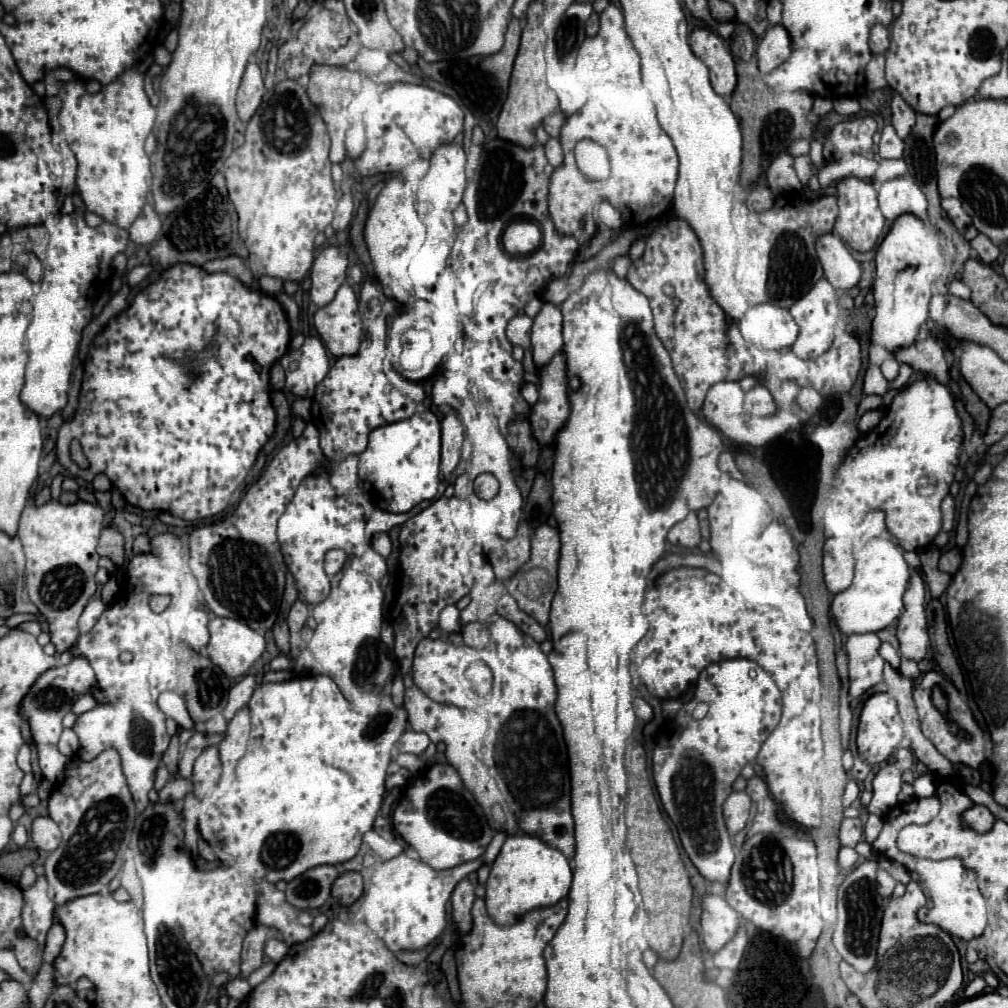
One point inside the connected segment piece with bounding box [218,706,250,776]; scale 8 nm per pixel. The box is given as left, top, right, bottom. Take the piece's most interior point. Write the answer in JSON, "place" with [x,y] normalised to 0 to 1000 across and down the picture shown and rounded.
{"place":[230,742]}

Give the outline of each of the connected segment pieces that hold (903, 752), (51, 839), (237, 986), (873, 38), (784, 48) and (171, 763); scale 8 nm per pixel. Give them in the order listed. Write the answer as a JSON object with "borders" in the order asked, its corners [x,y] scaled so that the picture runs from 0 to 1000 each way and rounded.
{"borders":[[[[893,742],[893,744],[887,746],[887,758],[889,758],[895,766],[899,766],[899,764],[905,760],[905,756],[907,756],[907,750],[905,750],[903,742]]],[[[38,810],[38,812],[34,812],[34,815],[32,815],[30,831],[36,842],[52,845],[54,841],[58,841],[62,827],[60,827],[58,817],[56,817],[52,812],[48,812],[48,810]]],[[[236,968],[236,970],[228,970],[228,972],[226,972],[226,976],[224,976],[224,982],[226,982],[226,988],[228,988],[228,990],[242,992],[242,990],[248,986],[250,978],[244,974],[244,970]]],[[[869,24],[863,32],[863,48],[867,54],[877,54],[883,46],[883,38],[881,38],[881,28],[875,24]]],[[[776,24],[764,26],[750,50],[754,73],[766,71],[770,65],[780,62],[782,56],[784,56],[784,36],[780,28]]],[[[175,726],[175,730],[171,730],[171,734],[169,734],[169,740],[167,740],[167,744],[163,746],[163,758],[165,758],[165,762],[171,766],[171,768],[175,768],[177,766],[177,726]]]]}

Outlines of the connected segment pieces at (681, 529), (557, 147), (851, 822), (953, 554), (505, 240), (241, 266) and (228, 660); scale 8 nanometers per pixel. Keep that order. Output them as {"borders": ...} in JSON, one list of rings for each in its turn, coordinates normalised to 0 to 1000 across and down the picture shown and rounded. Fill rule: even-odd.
{"borders":[[[[685,508],[677,518],[669,520],[663,528],[663,538],[679,544],[692,544],[694,540],[694,524],[692,514],[688,508]]],[[[546,137],[542,143],[540,143],[540,149],[542,149],[542,157],[546,159],[546,163],[550,167],[556,167],[558,161],[560,161],[560,153],[558,153],[558,143],[554,137]]],[[[837,812],[833,819],[833,837],[847,841],[855,833],[855,821],[853,812]]],[[[944,544],[944,546],[935,548],[931,563],[933,563],[935,567],[946,569],[946,567],[952,563],[952,560],[954,560],[954,550],[952,550],[952,546],[950,546],[950,544]]],[[[516,216],[504,222],[504,226],[498,232],[498,242],[504,252],[508,254],[520,254],[530,250],[536,244],[538,232],[530,218]]],[[[236,254],[208,258],[208,260],[202,262],[202,268],[206,268],[206,270],[226,270],[226,272],[234,274],[236,278],[240,278],[244,284],[250,284],[250,280],[252,280],[252,274],[250,274],[248,266]]],[[[210,613],[206,617],[208,637],[204,647],[228,673],[242,671],[262,649],[262,631],[232,613]]]]}

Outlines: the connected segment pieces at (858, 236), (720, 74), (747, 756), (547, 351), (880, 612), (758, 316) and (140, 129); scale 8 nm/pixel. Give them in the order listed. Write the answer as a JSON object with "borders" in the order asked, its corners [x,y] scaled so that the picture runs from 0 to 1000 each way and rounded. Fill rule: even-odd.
{"borders":[[[[837,177],[831,181],[831,216],[827,222],[829,232],[849,250],[863,250],[877,232],[879,218],[871,206],[871,190],[865,183],[853,177]]],[[[690,28],[683,36],[687,52],[702,65],[708,91],[722,97],[730,87],[730,66],[726,54],[712,34],[700,28]]],[[[738,653],[708,657],[694,667],[688,692],[681,696],[669,712],[669,716],[679,716],[679,722],[671,726],[667,738],[663,738],[665,746],[649,744],[647,770],[655,796],[665,813],[673,817],[673,829],[683,851],[704,875],[722,879],[728,857],[716,798],[726,786],[726,776],[734,770],[734,764],[750,752],[756,736],[772,720],[774,704],[774,685],[766,671],[750,657]],[[696,694],[702,696],[704,704],[696,714],[688,714],[687,704]]],[[[538,302],[528,323],[528,353],[530,361],[542,363],[558,347],[558,312],[550,302]]],[[[879,532],[863,536],[853,548],[849,548],[847,558],[849,562],[845,581],[829,589],[825,595],[827,616],[833,627],[839,631],[871,627],[893,613],[893,609],[897,607],[895,591],[905,571],[905,563],[899,560],[895,546],[887,540],[887,536]]],[[[768,302],[746,304],[732,321],[736,335],[758,347],[780,347],[792,335],[792,323],[784,310]]],[[[141,62],[119,73],[95,93],[85,91],[79,81],[67,81],[60,89],[62,107],[58,119],[65,133],[65,141],[77,159],[76,190],[86,209],[119,226],[129,226],[137,216],[151,183],[149,157],[143,151],[143,139],[153,125],[155,107],[143,91],[145,69],[147,62]]]]}

